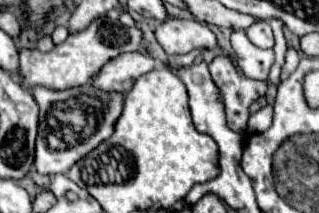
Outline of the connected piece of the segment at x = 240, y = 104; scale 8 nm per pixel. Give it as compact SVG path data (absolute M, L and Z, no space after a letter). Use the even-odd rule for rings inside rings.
M218 55L212 59L210 75L222 93L222 103L226 111L226 123L232 131L240 133L248 127L250 105L266 93L266 83L242 77L240 69L228 55Z

